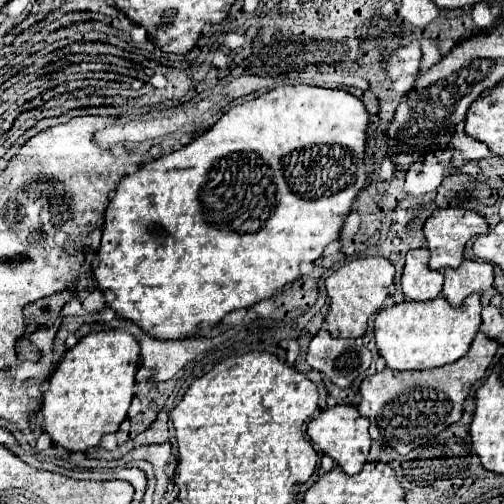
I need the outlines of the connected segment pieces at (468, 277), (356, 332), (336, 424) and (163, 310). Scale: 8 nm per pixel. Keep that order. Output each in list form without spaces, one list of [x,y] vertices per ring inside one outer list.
[[[465,260],[455,270],[445,268],[443,276],[445,276],[443,296],[453,308],[461,306],[469,294],[473,292],[481,294],[493,286],[493,266],[487,262]]]
[[[359,258],[339,270],[335,270],[327,280],[327,294],[331,298],[327,312],[327,330],[333,338],[361,338],[367,330],[367,320],[371,314],[379,312],[385,298],[389,296],[389,286],[393,284],[395,268],[387,258]]]
[[[333,406],[323,410],[317,418],[307,424],[307,434],[311,442],[315,442],[327,456],[331,456],[347,474],[359,474],[363,464],[367,462],[371,438],[369,438],[369,422],[363,418],[353,406]]]
[[[301,84],[279,86],[255,100],[231,106],[229,112],[225,112],[213,124],[211,130],[195,138],[191,144],[151,164],[143,164],[135,174],[125,176],[119,182],[115,196],[107,206],[105,228],[99,248],[99,266],[93,272],[99,290],[107,300],[107,306],[113,308],[119,316],[139,324],[153,338],[179,340],[197,334],[201,328],[221,322],[223,316],[233,310],[249,308],[265,298],[273,298],[275,292],[279,292],[285,284],[295,282],[301,276],[301,270],[297,270],[299,264],[315,262],[323,254],[329,242],[339,240],[341,228],[347,220],[343,216],[351,212],[355,196],[367,182],[367,170],[363,162],[367,146],[367,126],[369,126],[369,112],[365,104],[347,90],[327,90],[319,86],[301,86]]]

